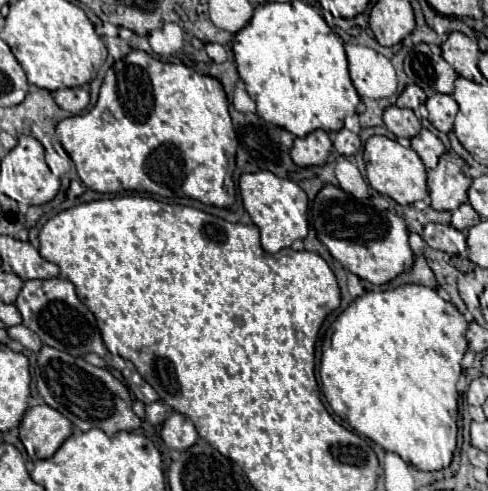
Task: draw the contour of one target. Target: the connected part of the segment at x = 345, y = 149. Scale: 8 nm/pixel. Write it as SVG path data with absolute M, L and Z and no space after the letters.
M342 128L342 130L336 134L336 138L334 138L334 148L336 148L338 154L350 156L350 154L356 154L356 152L362 148L362 142L360 142L358 134Z

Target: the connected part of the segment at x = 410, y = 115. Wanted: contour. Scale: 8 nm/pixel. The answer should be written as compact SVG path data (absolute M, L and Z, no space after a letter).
M390 106L384 110L384 124L398 138L400 136L414 138L422 130L422 124L414 116L414 112L408 108L398 108L398 106Z

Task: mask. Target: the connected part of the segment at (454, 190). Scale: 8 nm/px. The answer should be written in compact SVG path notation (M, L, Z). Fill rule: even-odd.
M444 154L434 170L428 170L428 190L434 210L454 212L460 204L468 202L468 188L472 176L462 158Z

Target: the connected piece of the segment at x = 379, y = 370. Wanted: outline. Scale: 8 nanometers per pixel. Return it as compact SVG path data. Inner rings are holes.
M406 284L394 290L366 292L356 298L325 332L319 368L322 392L334 414L354 432L374 440L386 452L398 454L404 462L420 470L444 470L450 466L456 450L456 384L462 374L460 362L466 350L466 320L450 302L442 300L436 290L420 284Z

